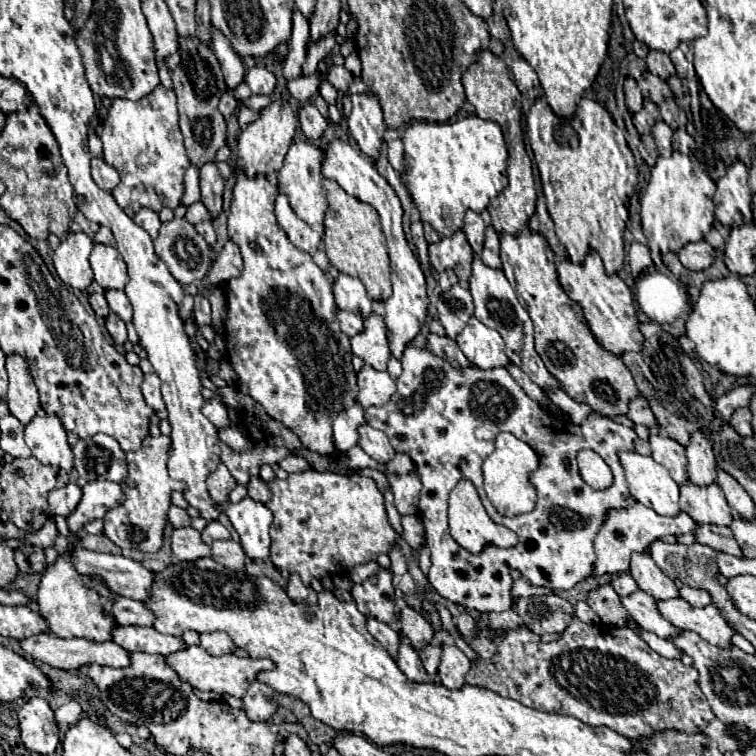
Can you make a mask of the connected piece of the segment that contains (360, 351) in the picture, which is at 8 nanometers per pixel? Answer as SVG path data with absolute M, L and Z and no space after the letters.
M372 313L364 319L364 329L350 337L352 353L362 357L366 365L374 367L376 371L386 371L386 363L390 359L388 339L386 339L386 323L380 315Z

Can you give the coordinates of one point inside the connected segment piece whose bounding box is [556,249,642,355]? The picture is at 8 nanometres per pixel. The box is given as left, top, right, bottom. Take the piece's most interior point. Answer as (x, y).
(610, 309)

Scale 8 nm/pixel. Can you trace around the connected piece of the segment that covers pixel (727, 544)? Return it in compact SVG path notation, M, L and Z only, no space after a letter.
M698 525L696 529L696 541L702 545L708 545L712 549L724 551L728 555L744 557L730 527L720 527L720 525Z

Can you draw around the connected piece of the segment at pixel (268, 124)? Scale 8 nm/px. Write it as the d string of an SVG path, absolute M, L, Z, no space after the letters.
M276 99L268 107L260 109L256 121L248 123L248 127L238 137L238 167L250 177L254 175L274 177L276 169L282 167L288 147L296 135L296 123L298 123L296 115L290 103L284 99Z

